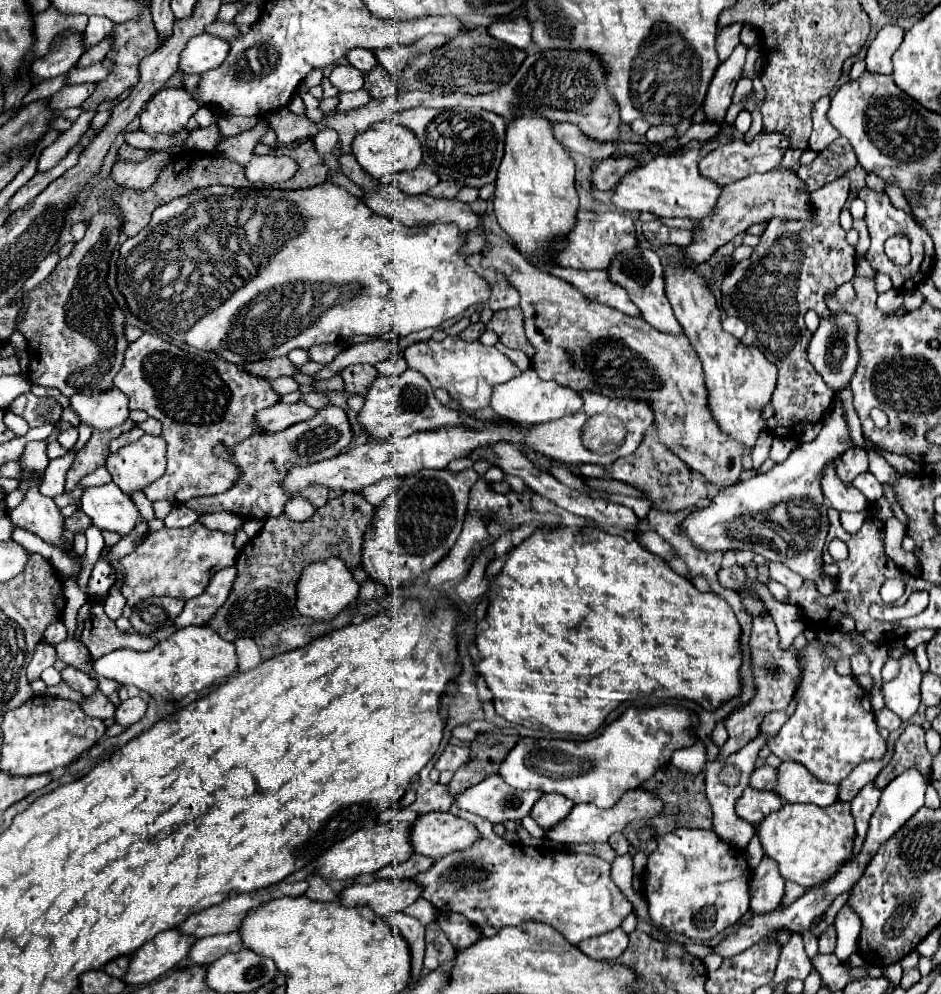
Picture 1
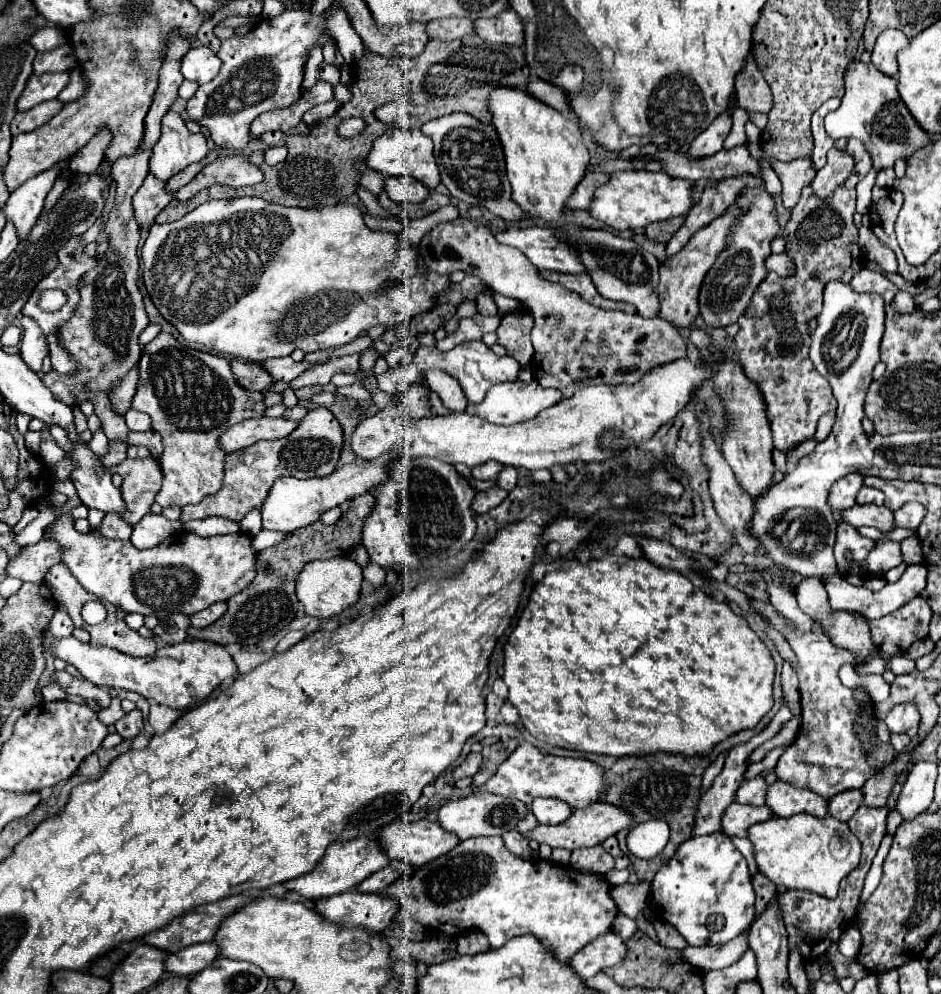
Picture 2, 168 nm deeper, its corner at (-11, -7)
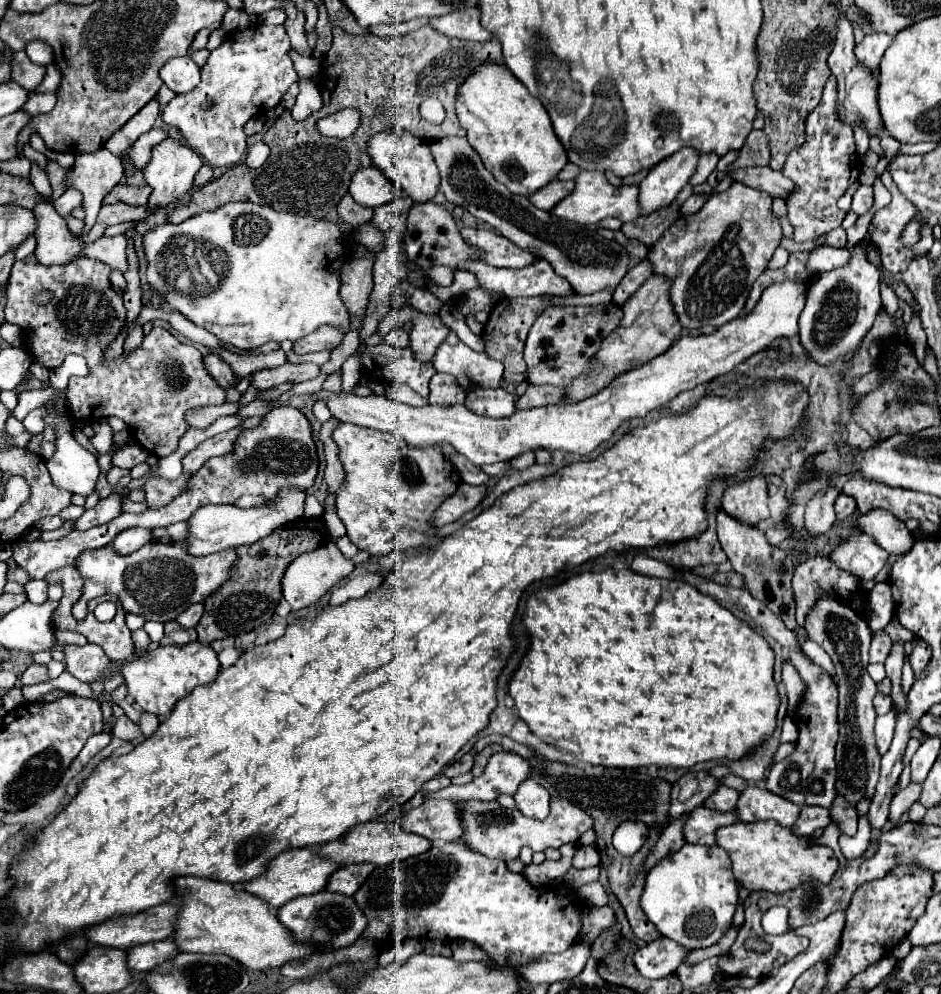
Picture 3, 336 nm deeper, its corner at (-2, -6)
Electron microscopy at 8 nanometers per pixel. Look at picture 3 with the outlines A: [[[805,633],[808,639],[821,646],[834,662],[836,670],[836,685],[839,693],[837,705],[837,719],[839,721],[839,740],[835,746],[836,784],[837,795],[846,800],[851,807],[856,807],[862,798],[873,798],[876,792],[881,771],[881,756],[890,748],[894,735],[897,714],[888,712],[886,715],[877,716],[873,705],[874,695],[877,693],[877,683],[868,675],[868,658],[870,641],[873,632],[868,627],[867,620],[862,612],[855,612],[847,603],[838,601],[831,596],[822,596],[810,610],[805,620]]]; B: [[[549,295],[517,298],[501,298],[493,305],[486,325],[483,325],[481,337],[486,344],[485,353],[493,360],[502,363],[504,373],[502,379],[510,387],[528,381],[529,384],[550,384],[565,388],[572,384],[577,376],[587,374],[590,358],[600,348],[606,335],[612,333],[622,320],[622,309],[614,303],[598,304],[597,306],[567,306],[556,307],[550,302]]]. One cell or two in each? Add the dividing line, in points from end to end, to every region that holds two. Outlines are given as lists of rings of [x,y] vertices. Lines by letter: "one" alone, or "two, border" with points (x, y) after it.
A: two, border (877, 716), (874, 719), (872, 730), (874, 749), (880, 757)
B: two, border (552, 306), (544, 310), (529, 327), (522, 351), (527, 380)

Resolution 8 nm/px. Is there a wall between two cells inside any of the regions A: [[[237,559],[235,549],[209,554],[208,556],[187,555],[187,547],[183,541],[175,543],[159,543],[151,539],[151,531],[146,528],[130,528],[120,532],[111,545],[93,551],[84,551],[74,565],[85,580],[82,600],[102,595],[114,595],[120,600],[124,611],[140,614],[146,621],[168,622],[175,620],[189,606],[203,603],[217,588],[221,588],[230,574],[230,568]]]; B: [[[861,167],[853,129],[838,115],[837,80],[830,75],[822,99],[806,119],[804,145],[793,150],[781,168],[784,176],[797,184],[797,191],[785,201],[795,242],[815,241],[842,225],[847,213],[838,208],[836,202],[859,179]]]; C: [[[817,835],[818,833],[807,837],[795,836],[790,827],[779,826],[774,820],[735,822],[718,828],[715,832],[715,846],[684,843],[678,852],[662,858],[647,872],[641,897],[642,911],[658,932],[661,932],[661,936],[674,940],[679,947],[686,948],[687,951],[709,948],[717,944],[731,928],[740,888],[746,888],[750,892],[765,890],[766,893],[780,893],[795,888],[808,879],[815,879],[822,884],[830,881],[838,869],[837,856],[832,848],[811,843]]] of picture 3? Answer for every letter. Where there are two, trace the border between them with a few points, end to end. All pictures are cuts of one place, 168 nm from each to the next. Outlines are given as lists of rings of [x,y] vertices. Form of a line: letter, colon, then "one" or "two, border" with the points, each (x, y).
A: two, border (151, 541), (126, 555), (119, 554), (111, 545)
B: one
C: two, border (715, 846), (718, 845), (730, 861), (730, 870), (733, 873), (733, 878), (740, 887)

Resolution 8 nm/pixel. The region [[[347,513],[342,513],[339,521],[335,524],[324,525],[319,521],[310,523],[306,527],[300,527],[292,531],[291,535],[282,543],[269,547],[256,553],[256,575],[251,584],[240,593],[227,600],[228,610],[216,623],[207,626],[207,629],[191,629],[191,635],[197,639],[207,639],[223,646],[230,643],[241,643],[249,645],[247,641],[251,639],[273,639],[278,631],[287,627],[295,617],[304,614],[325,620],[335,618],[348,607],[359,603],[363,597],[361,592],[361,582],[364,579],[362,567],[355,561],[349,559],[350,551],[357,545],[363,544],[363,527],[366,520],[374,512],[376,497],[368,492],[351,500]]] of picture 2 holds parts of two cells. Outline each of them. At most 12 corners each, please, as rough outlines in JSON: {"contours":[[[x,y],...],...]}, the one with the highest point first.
{"contours":[[[368,492],[256,553],[251,584],[197,639],[273,639],[304,606],[310,561],[349,556],[374,512]],[[348,556],[310,561],[296,594],[303,613],[335,618],[363,597]]]}

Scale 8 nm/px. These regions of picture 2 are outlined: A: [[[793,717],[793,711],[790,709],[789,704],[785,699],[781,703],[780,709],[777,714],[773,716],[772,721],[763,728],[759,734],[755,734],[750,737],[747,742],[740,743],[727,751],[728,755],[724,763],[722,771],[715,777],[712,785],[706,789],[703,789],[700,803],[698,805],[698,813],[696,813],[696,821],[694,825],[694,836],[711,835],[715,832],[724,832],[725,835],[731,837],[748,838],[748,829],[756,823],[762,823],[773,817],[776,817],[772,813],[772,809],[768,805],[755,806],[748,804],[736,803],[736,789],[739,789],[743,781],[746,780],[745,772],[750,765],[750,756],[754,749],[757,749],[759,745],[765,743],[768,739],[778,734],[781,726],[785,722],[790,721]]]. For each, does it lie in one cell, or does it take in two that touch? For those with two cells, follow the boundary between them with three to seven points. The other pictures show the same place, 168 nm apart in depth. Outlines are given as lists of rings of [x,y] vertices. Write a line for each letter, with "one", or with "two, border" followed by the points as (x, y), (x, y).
A: two, border (734, 802), (722, 815), (721, 830)

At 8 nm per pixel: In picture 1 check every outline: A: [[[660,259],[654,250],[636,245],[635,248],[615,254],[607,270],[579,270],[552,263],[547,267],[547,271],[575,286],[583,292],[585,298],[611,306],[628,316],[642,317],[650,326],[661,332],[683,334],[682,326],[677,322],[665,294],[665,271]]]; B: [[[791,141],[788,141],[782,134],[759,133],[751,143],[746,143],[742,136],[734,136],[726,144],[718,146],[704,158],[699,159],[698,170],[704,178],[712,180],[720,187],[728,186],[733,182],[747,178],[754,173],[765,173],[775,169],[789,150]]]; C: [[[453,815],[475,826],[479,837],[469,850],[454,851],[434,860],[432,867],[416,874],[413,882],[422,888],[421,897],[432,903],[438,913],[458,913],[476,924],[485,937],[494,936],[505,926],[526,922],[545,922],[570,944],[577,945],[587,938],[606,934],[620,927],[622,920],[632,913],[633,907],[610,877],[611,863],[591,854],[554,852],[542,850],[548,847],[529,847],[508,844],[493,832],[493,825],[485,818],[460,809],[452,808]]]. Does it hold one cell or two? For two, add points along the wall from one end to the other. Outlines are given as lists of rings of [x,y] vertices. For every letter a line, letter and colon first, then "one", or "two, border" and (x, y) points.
A: two, border (606, 270), (608, 278), (627, 293), (641, 316)
B: one
C: one

